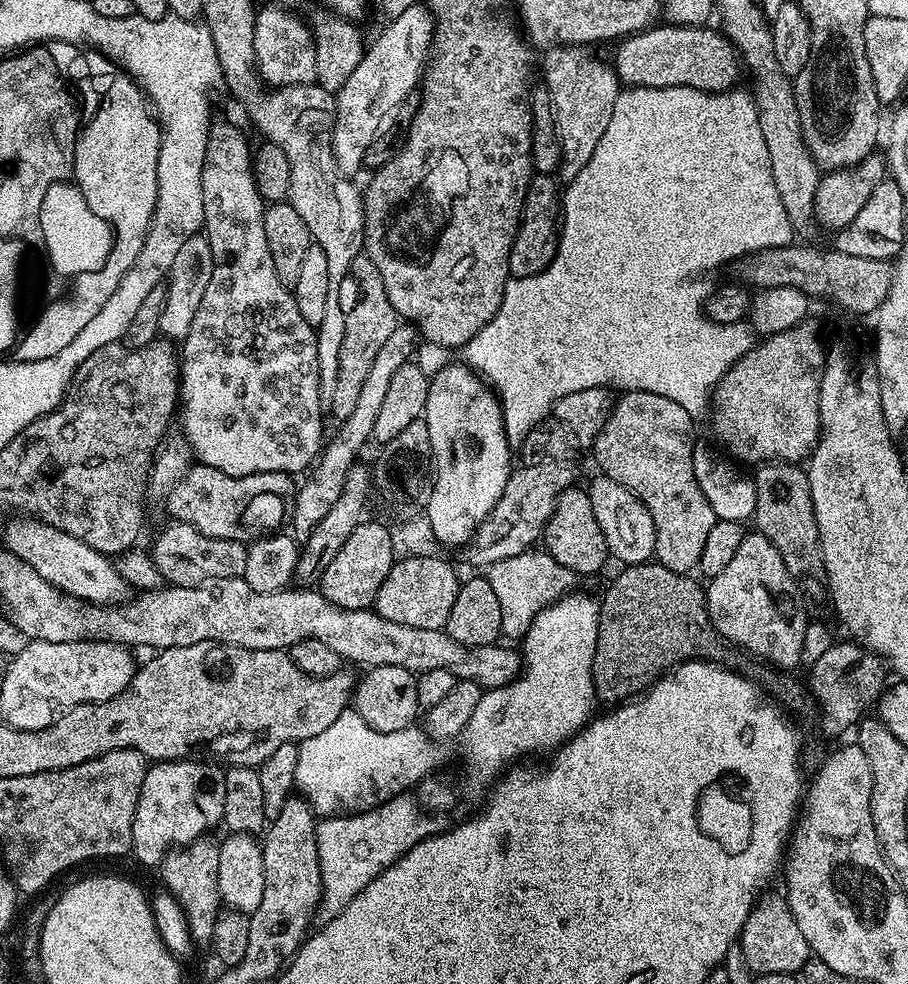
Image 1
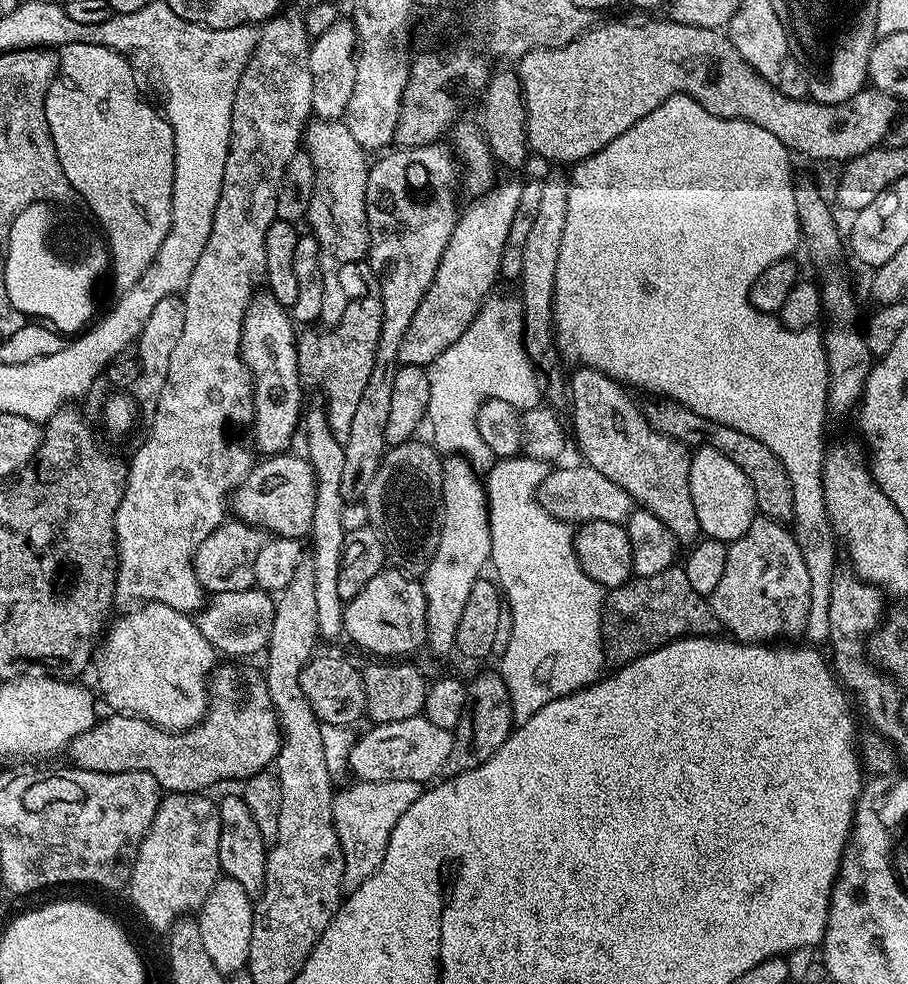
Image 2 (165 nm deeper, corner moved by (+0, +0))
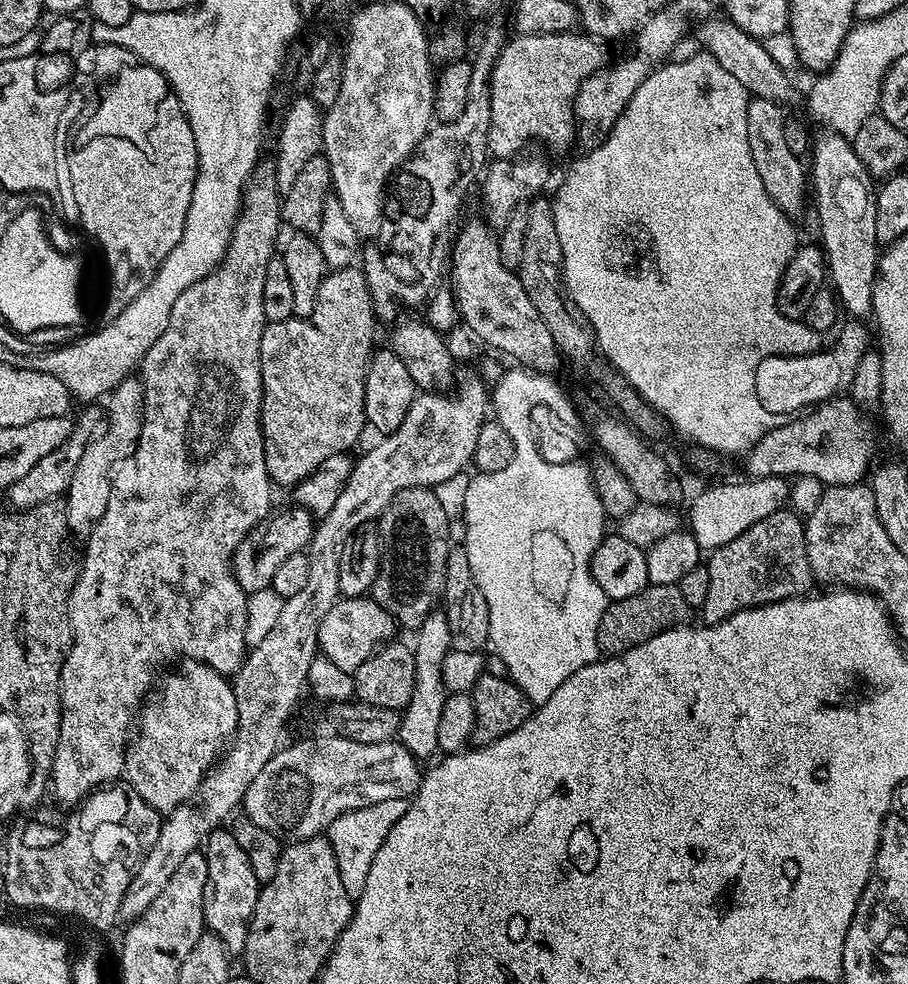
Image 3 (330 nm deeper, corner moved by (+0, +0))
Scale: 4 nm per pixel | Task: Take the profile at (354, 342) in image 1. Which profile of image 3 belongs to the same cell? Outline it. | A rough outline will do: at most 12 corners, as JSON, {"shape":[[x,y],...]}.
{"shape":[[360,266],[265,323],[266,470],[291,489],[366,432]]}

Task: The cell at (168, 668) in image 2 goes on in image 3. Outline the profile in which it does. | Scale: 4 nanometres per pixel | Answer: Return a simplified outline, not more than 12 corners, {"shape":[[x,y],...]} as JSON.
{"shape":[[188,662],[143,705],[127,787],[189,803],[235,736],[229,677]]}

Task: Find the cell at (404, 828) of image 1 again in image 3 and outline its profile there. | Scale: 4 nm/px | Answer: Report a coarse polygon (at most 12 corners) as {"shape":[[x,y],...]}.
{"shape":[[387,800],[334,818],[332,843],[348,896],[362,894],[408,800]]}

